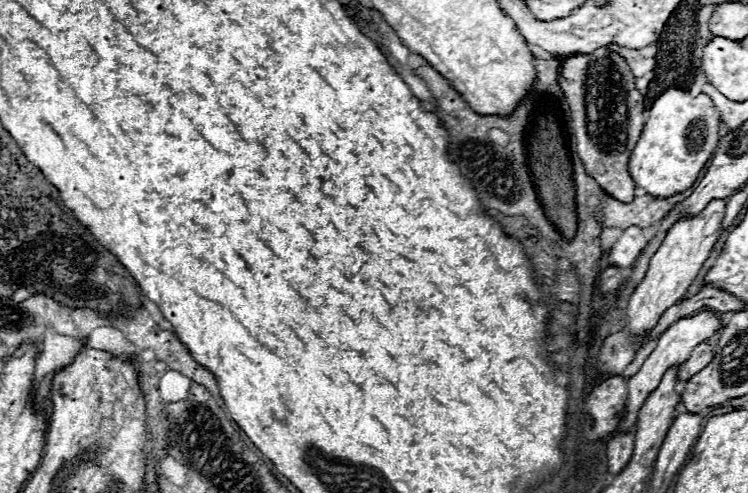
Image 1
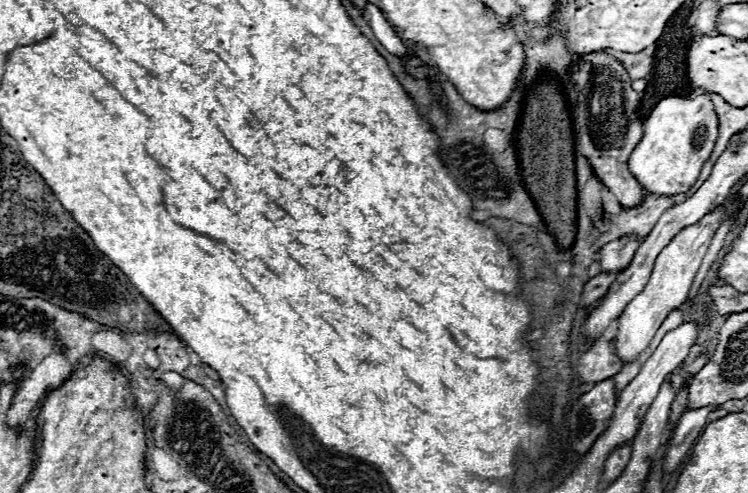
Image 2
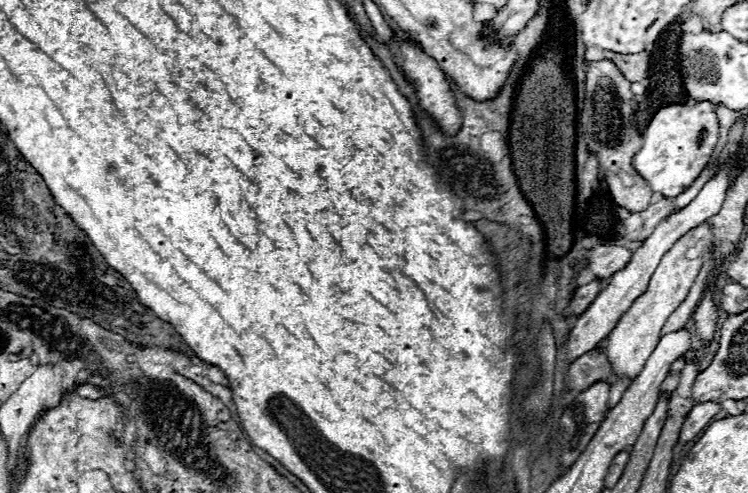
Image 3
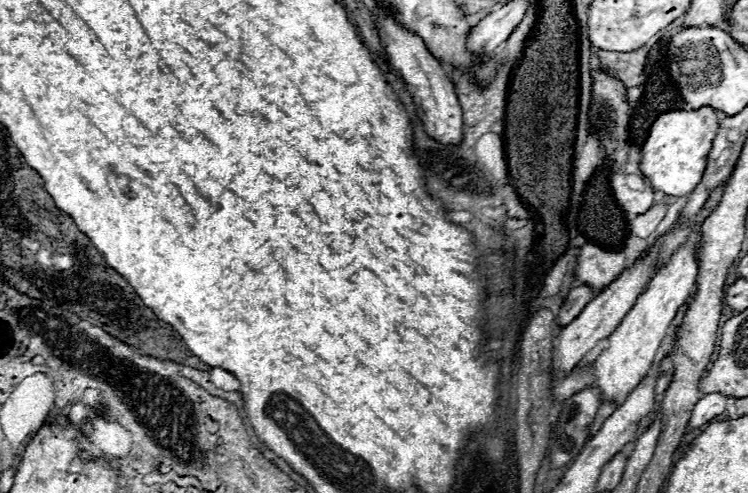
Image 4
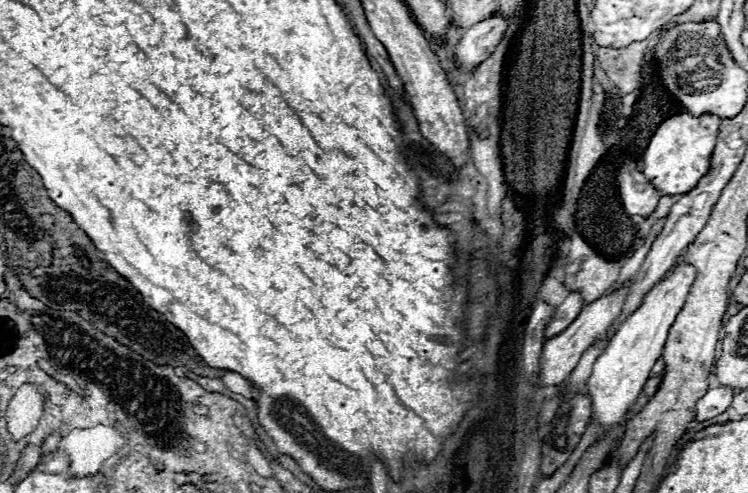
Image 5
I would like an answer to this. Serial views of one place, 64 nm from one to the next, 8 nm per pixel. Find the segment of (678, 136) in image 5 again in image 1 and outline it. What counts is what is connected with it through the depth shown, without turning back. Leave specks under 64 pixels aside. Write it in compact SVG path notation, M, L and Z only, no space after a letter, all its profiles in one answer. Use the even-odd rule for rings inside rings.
M670 88L650 108L648 122L630 156L630 174L634 182L656 198L668 198L688 190L700 170L706 166L720 140L720 116L714 102L706 96L692 96L690 92Z

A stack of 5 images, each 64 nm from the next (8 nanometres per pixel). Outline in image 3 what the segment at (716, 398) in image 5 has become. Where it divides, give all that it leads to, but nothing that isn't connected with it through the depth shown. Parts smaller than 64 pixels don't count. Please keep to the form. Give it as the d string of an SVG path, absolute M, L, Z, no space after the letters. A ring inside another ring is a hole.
M700 402L696 404L690 414L684 420L682 432L680 432L680 444L690 442L702 428L706 428L712 420L712 416L716 416L720 412L720 404L718 402Z

